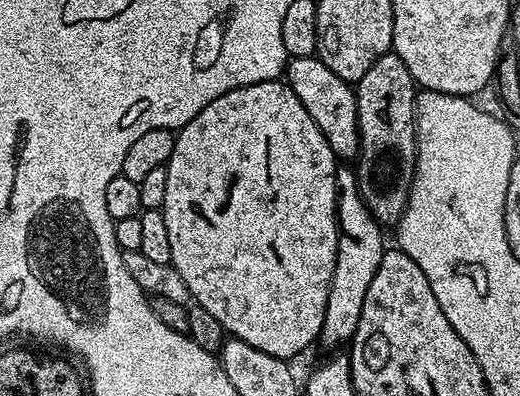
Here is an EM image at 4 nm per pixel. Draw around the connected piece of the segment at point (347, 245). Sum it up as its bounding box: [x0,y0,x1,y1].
[320,164,384,348]

